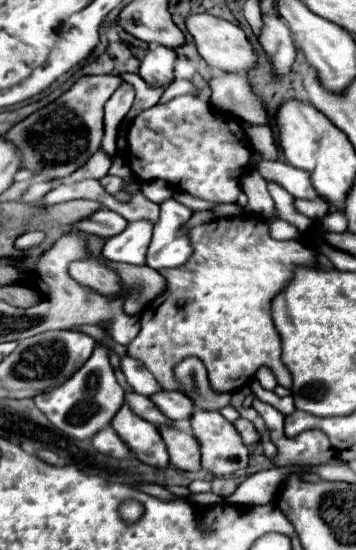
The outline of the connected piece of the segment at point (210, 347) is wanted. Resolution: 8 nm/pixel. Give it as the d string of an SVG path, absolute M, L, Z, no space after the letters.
M256 216L218 218L208 224L196 226L192 228L192 246L196 254L192 254L192 258L184 266L160 272L168 280L168 286L156 300L144 306L140 314L142 330L134 338L134 342L130 342L128 354L142 360L144 366L154 374L158 384L164 386L164 390L180 390L180 384L174 376L174 366L188 356L196 356L204 362L210 388L216 394L233 393L242 389L242 380L237 378L242 377L245 386L249 379L253 379L260 366L270 366L280 386L292 386L292 374L286 370L280 358L282 344L272 320L270 306L274 296L278 296L290 284L294 272L300 266L318 268L320 264L318 252L312 246L306 246L302 240L274 240L268 228L270 226Z

